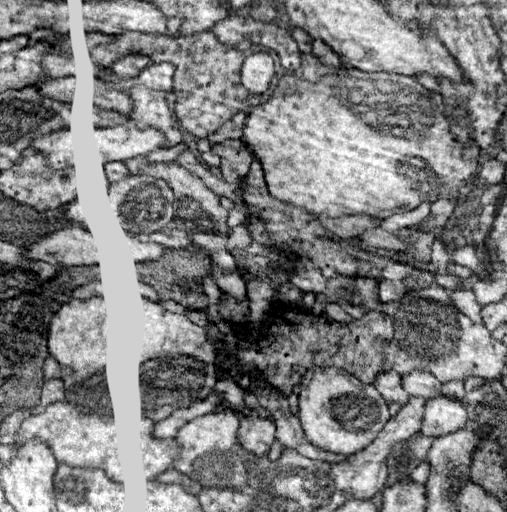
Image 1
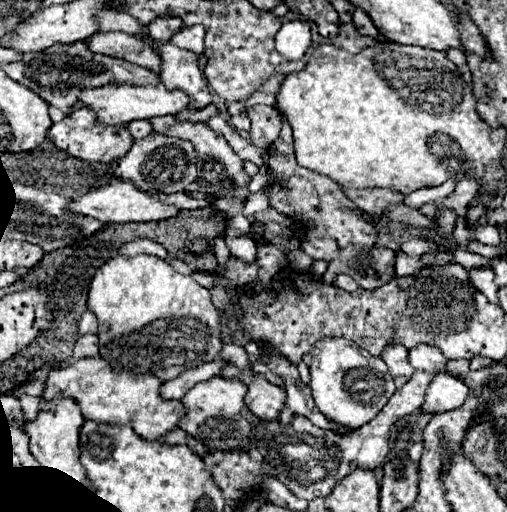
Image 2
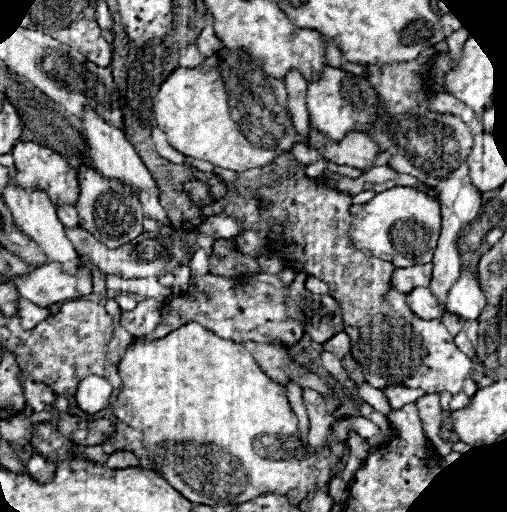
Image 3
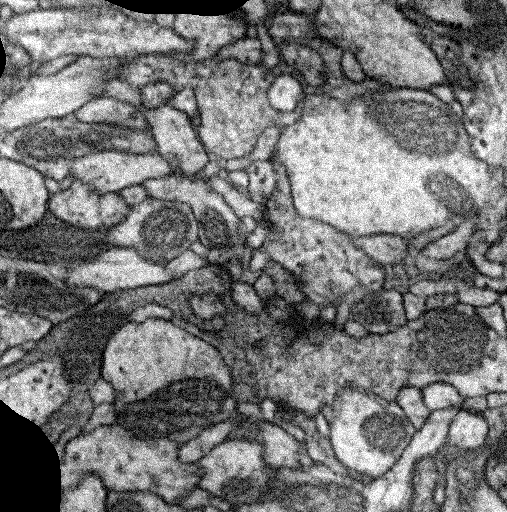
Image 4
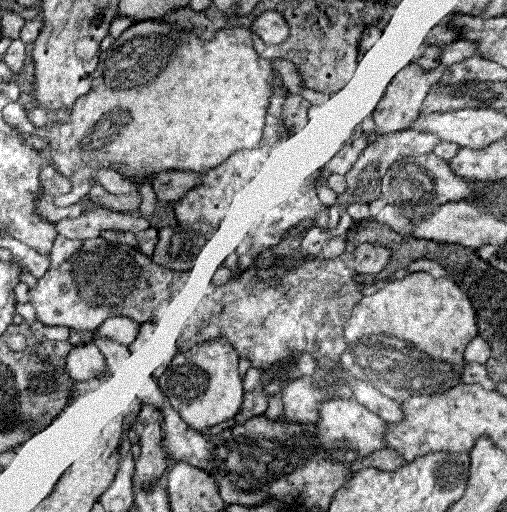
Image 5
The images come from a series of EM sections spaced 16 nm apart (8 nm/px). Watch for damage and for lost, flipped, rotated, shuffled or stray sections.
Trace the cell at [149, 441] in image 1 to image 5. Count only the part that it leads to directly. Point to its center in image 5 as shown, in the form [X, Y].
[453, 422]

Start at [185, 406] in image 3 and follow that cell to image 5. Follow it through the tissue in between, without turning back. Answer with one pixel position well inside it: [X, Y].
[149, 106]

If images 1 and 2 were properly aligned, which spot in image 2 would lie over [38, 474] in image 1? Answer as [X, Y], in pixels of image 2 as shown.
[63, 427]

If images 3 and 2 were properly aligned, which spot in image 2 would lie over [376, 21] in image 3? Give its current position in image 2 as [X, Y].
[173, 492]

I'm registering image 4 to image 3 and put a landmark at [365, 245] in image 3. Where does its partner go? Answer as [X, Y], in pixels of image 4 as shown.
[359, 393]

